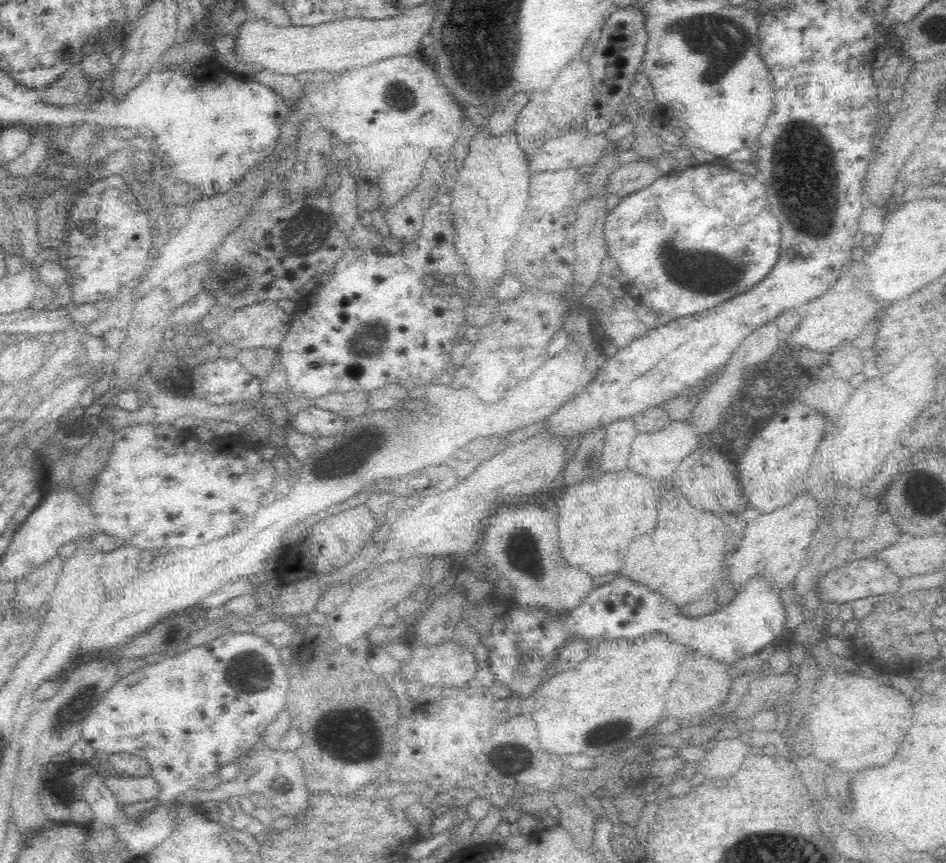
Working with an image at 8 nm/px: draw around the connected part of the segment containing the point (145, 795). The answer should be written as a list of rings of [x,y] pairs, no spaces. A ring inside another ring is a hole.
[[[104,772],[103,779],[107,792],[118,805],[130,808],[133,805],[146,808],[153,803],[159,793],[159,784],[151,775],[142,778],[124,777]]]

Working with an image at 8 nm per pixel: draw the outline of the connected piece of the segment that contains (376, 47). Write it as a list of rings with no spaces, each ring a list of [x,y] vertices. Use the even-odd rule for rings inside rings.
[[[418,6],[418,8],[410,8],[406,12],[402,12],[396,18],[390,20],[336,20],[330,24],[318,24],[316,28],[298,28],[298,26],[278,27],[273,23],[263,21],[255,17],[250,17],[240,25],[234,42],[234,52],[238,54],[241,63],[241,71],[248,73],[255,64],[262,66],[262,70],[270,70],[276,75],[288,77],[308,70],[318,70],[318,68],[328,68],[332,72],[344,72],[350,68],[358,68],[358,66],[366,66],[372,64],[376,60],[384,60],[384,58],[392,58],[394,56],[404,56],[404,54],[416,54],[416,52],[426,52],[421,43],[422,36],[428,34],[434,16],[436,16],[434,6]]]

